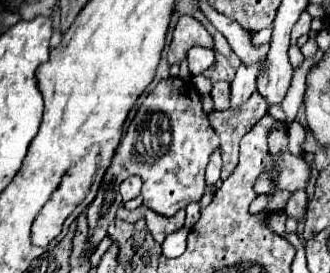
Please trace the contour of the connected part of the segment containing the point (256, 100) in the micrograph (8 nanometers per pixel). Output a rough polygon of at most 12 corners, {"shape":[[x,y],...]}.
{"shape":[[255,91],[239,111],[211,111],[221,139],[227,179],[239,157],[241,137],[267,113]]}

